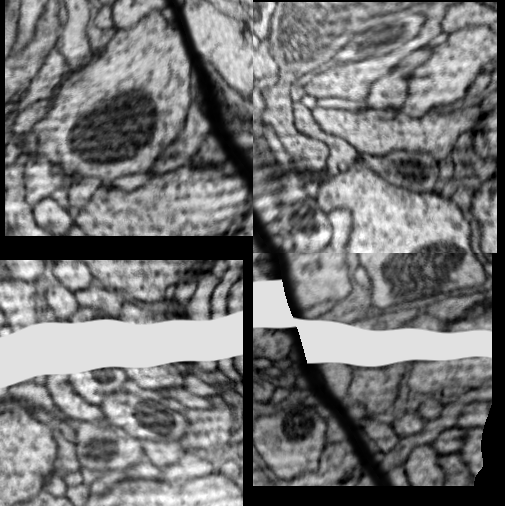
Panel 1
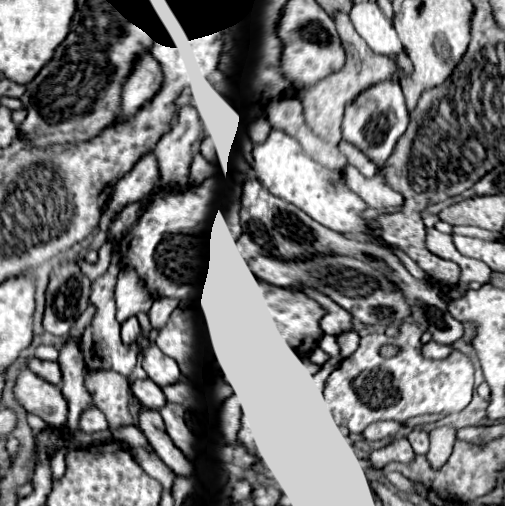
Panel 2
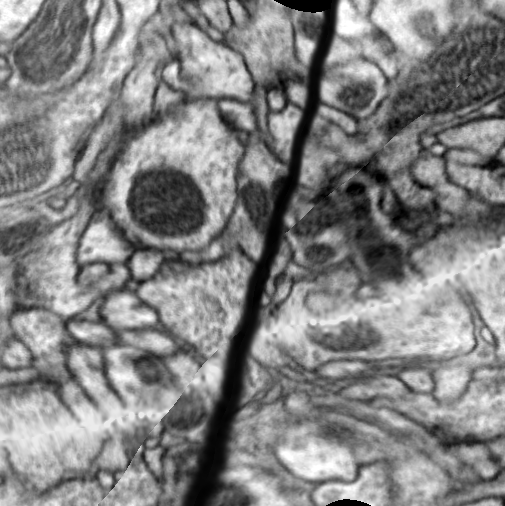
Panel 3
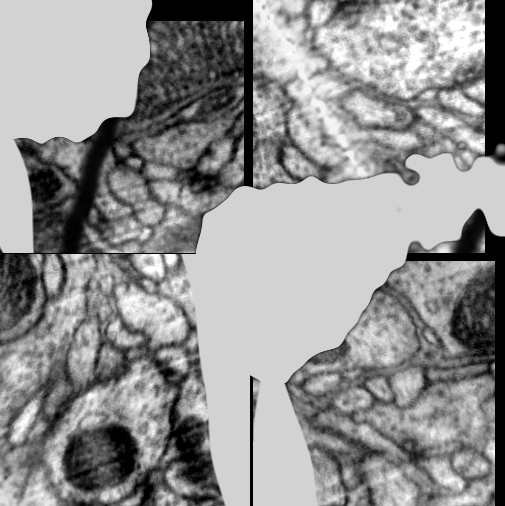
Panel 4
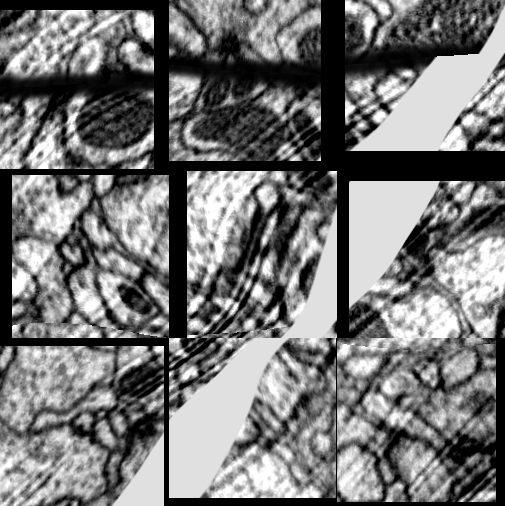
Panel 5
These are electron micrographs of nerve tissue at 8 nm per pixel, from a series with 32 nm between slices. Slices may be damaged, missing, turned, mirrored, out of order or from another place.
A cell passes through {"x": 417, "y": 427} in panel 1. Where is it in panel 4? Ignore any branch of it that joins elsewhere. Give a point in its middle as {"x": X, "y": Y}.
{"x": 473, "y": 466}

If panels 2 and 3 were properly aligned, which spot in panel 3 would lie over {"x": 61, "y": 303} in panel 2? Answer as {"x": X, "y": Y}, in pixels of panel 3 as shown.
{"x": 12, "y": 240}

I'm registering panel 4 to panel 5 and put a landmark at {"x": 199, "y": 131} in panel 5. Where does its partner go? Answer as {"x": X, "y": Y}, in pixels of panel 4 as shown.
{"x": 182, "y": 476}

